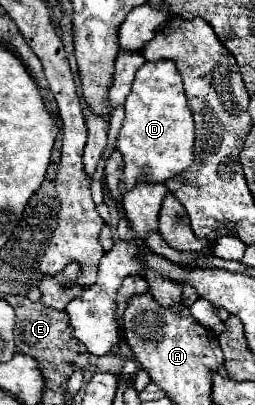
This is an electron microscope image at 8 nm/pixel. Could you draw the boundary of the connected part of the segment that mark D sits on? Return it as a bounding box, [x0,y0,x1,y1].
[116,61,194,191]

